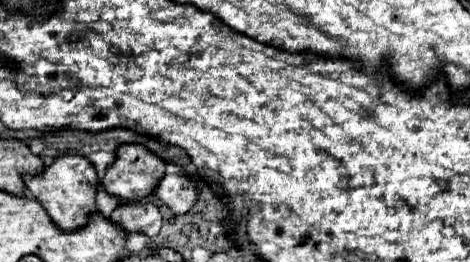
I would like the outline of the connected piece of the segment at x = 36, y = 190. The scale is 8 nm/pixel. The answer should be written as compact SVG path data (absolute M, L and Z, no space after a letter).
M62 155L56 157L50 167L44 169L42 175L36 177L24 177L28 191L42 203L42 207L48 211L54 225L62 231L76 231L82 229L88 223L88 217L92 213L98 213L96 205L96 191L98 191L98 175L94 165L80 155Z

